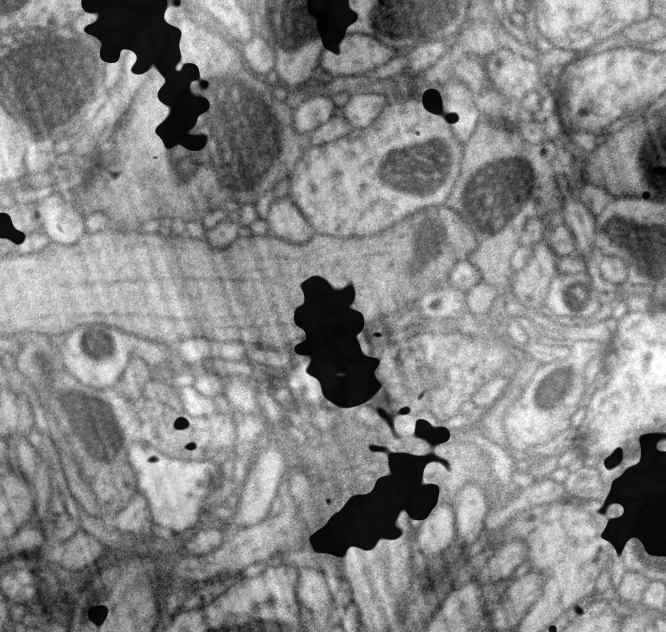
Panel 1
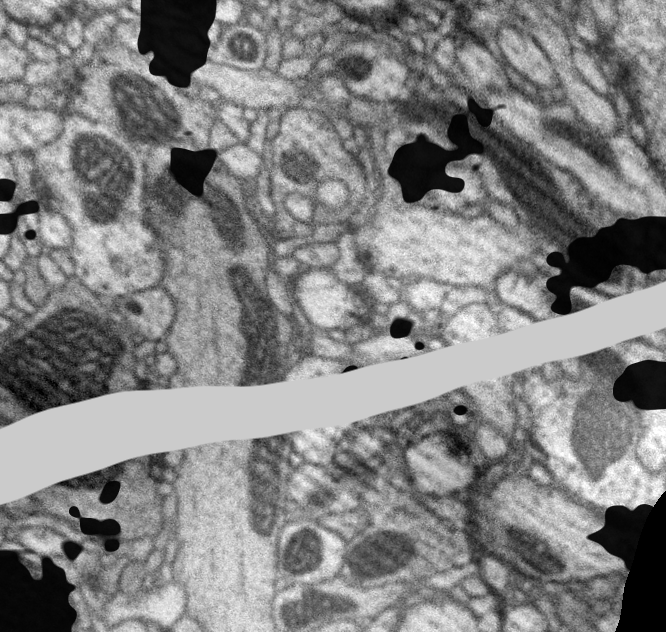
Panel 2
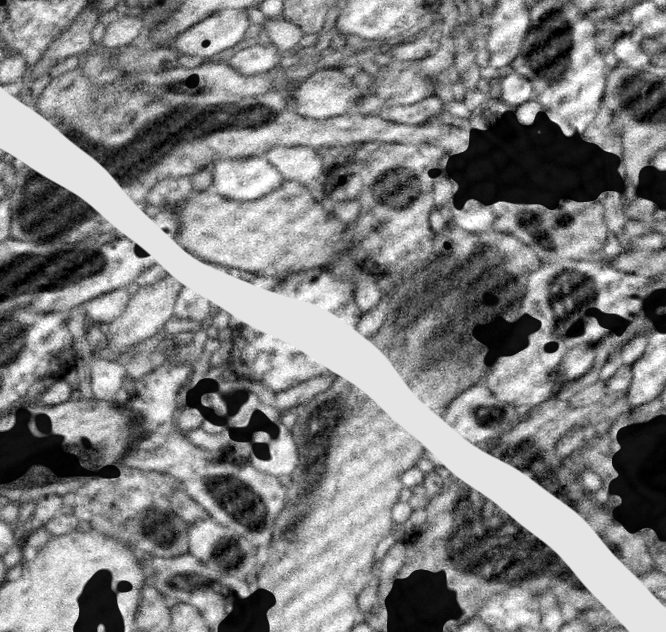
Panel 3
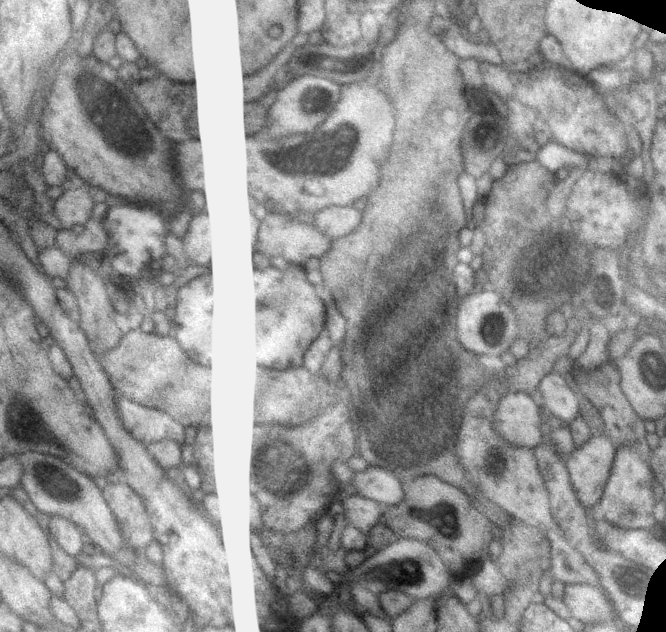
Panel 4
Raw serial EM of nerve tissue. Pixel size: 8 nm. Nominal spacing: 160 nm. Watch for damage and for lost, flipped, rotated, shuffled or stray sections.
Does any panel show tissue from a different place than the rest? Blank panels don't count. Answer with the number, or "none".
none

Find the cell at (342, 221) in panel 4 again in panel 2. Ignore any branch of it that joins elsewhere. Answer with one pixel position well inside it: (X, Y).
(316, 434)

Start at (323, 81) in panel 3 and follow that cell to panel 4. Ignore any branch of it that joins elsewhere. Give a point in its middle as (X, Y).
(128, 508)

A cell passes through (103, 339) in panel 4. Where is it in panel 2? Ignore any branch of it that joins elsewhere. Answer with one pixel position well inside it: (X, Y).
(472, 333)

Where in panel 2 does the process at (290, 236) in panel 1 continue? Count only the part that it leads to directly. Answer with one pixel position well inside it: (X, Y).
(152, 316)

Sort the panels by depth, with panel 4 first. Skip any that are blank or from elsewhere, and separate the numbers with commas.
4, 3, 2, 1

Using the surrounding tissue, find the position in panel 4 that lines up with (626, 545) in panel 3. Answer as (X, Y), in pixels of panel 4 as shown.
(656, 281)

